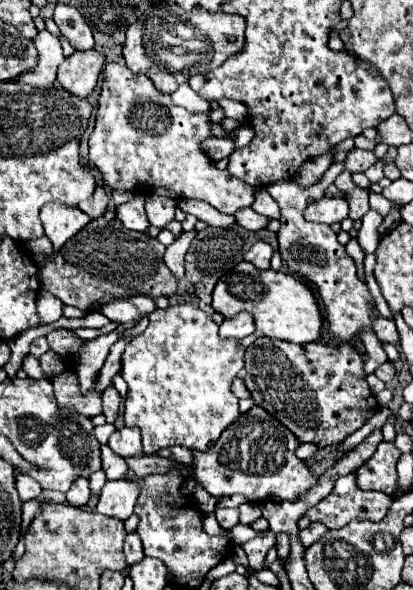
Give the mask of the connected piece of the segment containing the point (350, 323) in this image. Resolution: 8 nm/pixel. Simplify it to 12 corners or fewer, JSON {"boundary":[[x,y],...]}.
{"boundary":[[343,164],[301,188],[267,192],[281,208],[283,264],[313,282],[341,342],[373,326],[375,300],[327,224],[303,218]]}

